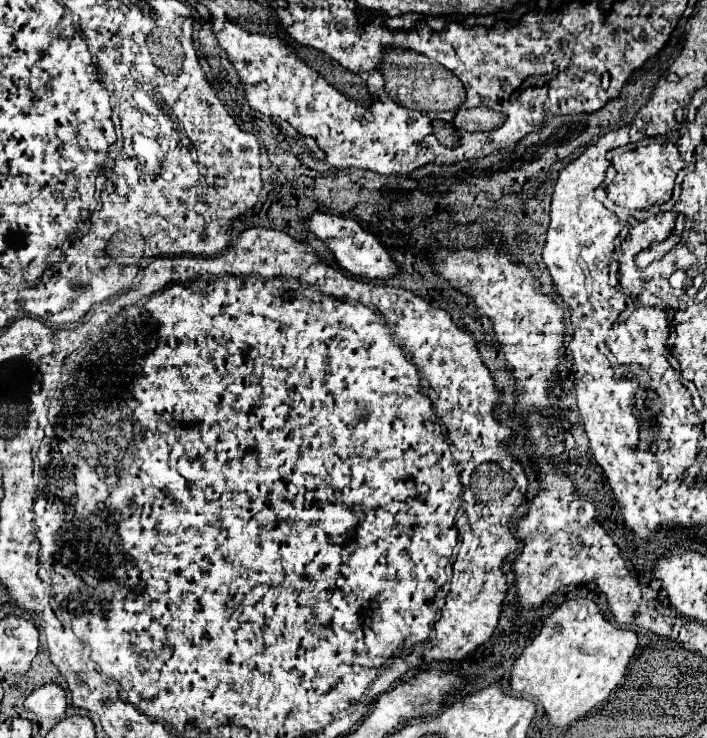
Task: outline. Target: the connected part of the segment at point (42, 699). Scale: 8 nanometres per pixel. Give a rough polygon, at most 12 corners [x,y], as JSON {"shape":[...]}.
{"shape":[[44,684],[24,700],[38,718],[66,716],[66,692]]}

